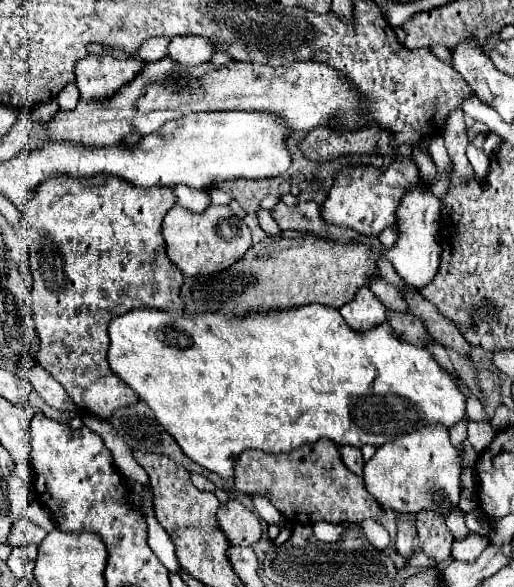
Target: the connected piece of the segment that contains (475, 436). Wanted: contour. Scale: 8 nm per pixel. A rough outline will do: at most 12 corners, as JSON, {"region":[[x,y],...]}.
{"region":[[466,419],[470,443],[478,453],[496,435],[486,421]]}

